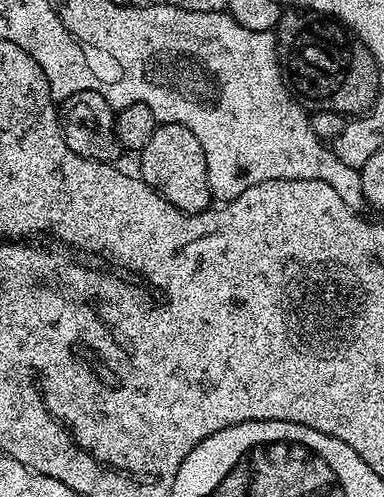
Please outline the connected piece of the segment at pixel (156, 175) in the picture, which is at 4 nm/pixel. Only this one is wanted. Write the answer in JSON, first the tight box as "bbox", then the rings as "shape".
{"bbox":[138,123,213,215],"shape":[[[159,123],[149,143],[138,152],[138,178],[150,185],[165,201],[172,203],[177,209],[195,215],[212,206],[213,196],[209,189],[209,173],[205,169],[205,149],[201,149],[201,141],[185,129],[185,125],[176,123]]]}

